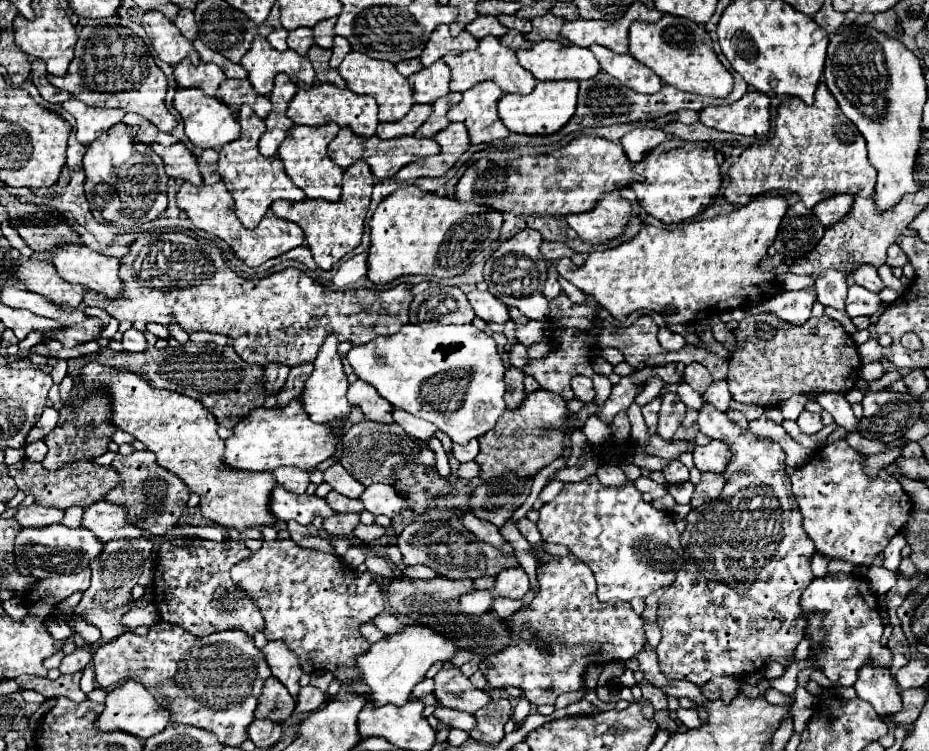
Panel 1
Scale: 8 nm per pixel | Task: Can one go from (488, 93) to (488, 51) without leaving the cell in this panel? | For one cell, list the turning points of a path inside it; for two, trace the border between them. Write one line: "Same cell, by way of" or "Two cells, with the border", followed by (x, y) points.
Two cells, with the border (462, 93), (470, 90), (479, 82), (491, 81), (497, 84), (504, 94)

